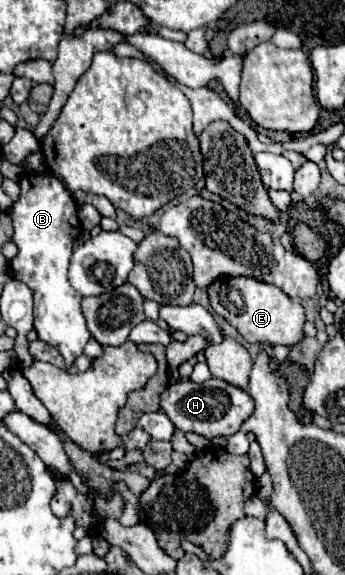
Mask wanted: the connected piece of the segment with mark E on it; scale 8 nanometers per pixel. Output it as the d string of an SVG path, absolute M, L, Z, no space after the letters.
M220 278L208 288L208 296L214 312L228 320L250 344L294 348L304 340L304 308L272 284L252 278Z

